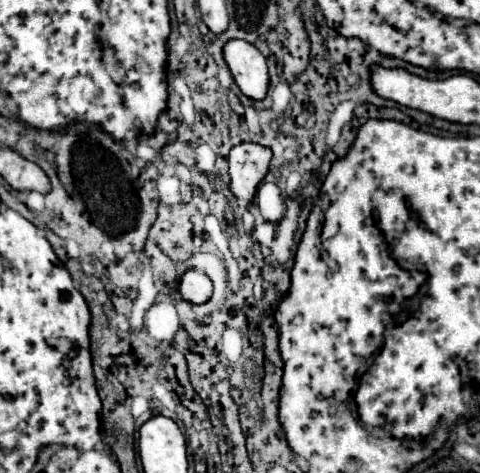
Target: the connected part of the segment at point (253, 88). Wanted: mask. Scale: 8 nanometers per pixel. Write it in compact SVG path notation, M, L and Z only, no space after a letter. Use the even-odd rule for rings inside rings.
M242 40L228 42L224 46L224 60L244 96L248 96L252 100L266 98L268 84L270 84L268 66L266 66L266 60L262 58L262 54L258 54L258 50L254 50L254 46L250 46L248 42L242 42Z

